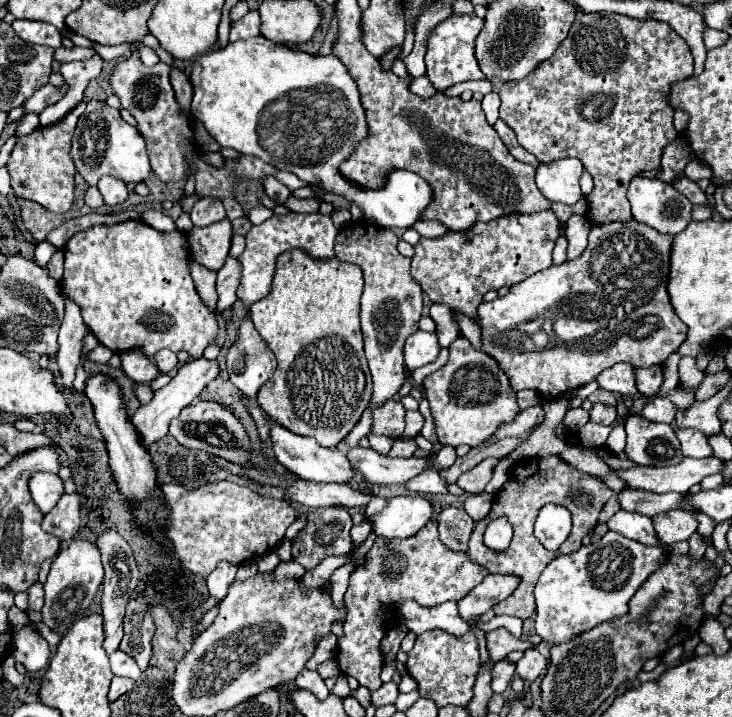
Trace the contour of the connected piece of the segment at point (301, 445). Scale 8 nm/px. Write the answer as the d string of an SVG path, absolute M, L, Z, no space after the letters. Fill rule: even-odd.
M270 421L270 435L272 435L272 447L274 447L274 453L276 453L276 459L288 471L296 473L300 479L322 481L322 483L340 483L340 485L344 485L344 483L350 483L350 479L356 475L356 469L348 461L346 453L336 451L336 449L324 449L312 437L296 435L296 433L280 427L274 421Z

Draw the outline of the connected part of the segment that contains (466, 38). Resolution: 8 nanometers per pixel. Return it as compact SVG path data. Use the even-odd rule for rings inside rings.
M450 15L446 21L438 23L426 41L426 77L432 81L432 85L438 91L446 91L448 87L462 83L462 81L470 81L470 79L482 79L484 73L478 67L478 61L474 57L474 41L476 35L482 29L482 19L472 15Z

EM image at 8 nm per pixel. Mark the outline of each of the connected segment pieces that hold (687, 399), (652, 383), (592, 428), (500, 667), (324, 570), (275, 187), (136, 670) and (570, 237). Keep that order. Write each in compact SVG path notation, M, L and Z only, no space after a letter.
M677 386L676 388L671 390L671 401L679 408L679 409L688 409L690 405L695 401L694 394L688 392L681 386Z
M652 365L648 369L636 369L636 385L640 395L646 397L656 397L660 393L662 387L662 367L660 365Z
M616 420L612 425L604 426L589 421L577 431L581 446L584 448L599 448L603 446L614 425L623 425L623 422Z
M508 659L498 661L498 663L492 667L492 691L494 691L494 693L506 691L506 687L510 685L514 673L516 673L516 663L510 663Z
M344 555L344 557L328 557L328 559L324 559L322 565L316 565L316 569L306 571L304 577L300 579L300 583L302 583L304 587L308 587L308 589L312 589L312 587L324 587L326 581L330 579L330 575L332 575L338 567L342 567L342 565L350 563L350 561L352 561L350 555Z
M272 175L264 177L264 179L262 179L262 185L264 185L266 195L268 195L270 199L278 201L278 203L282 203L284 199L288 199L288 195L290 195L290 189L288 189L286 185L282 185L282 183L280 183L276 177L272 177Z
M116 651L110 655L110 667L112 667L112 673L114 675L124 675L128 679L138 679L140 677L140 667L136 665L136 661L132 661L128 655L124 655L122 651Z
M572 215L566 223L566 241L568 241L568 259L576 259L582 255L586 247L590 225L582 215Z

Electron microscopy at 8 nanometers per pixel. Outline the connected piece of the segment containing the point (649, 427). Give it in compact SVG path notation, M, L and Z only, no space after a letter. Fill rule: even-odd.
M630 415L624 423L626 427L626 449L624 453L636 465L666 467L680 463L684 457L670 425L650 423L640 415Z

